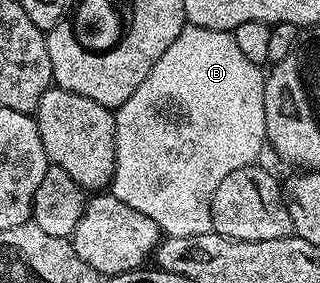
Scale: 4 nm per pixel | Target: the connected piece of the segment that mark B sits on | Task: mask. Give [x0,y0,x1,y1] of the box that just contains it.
[111,25,267,238]

